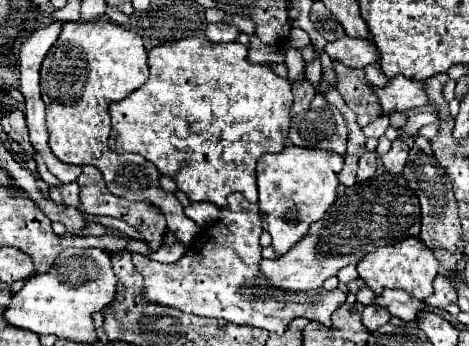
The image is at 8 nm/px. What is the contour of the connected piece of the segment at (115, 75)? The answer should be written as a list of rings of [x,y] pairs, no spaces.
[[[99,18],[95,22],[65,22],[57,42],[47,52],[47,56],[41,64],[41,94],[43,94],[43,102],[47,104],[45,126],[49,132],[49,146],[51,146],[51,152],[65,164],[75,164],[75,166],[91,164],[91,166],[99,168],[99,172],[105,176],[105,184],[113,196],[119,196],[119,198],[125,198],[131,202],[151,202],[167,218],[167,226],[175,234],[175,238],[181,240],[183,244],[191,244],[201,230],[197,228],[197,224],[193,220],[189,220],[185,216],[181,202],[173,194],[161,190],[159,170],[139,154],[131,154],[131,156],[117,154],[107,146],[107,138],[109,138],[109,130],[111,130],[109,104],[127,98],[133,90],[143,86],[147,82],[147,78],[149,78],[147,52],[143,46],[143,38],[137,32],[125,30],[119,24],[113,24],[105,18]]]

